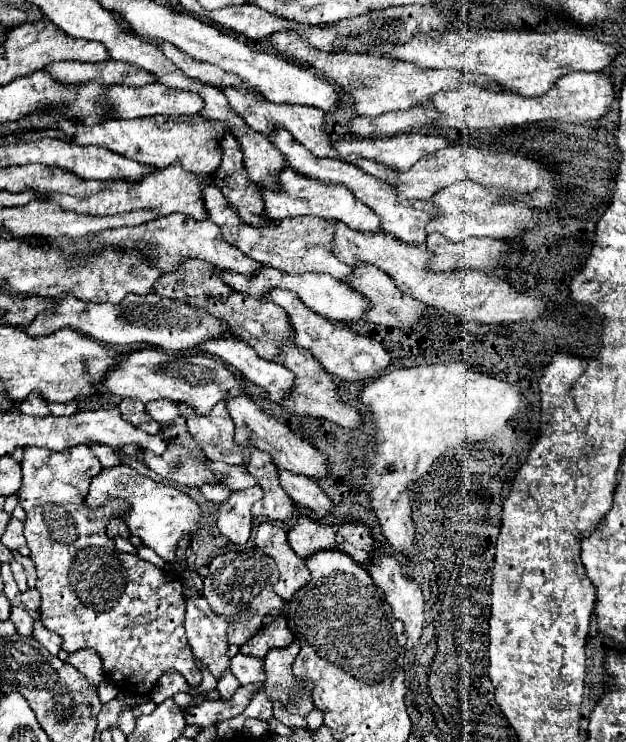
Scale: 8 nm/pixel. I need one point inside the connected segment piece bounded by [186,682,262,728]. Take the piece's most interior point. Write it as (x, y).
(208, 713)

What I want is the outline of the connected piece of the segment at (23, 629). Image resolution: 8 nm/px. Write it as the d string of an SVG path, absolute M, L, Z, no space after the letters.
M20 606L12 608L10 620L16 624L18 634L22 634L22 636L32 636L32 624L34 624L34 618L32 618L32 614L30 614L28 610L24 610L24 608L20 608Z

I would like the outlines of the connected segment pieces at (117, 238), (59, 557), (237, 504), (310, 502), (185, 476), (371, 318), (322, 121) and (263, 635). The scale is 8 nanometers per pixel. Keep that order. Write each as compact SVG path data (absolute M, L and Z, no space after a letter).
M168 214L158 218L156 222L148 222L144 226L136 226L136 228L114 228L114 230L106 230L100 234L102 242L124 248L124 246L132 246L132 242L148 242L152 246L152 262L156 262L156 266L160 266L162 272L172 272L176 270L186 258L198 258L198 260L206 260L222 270L230 270L230 272L238 272L238 274L246 274L246 276L256 276L264 264L248 258L244 252L240 252L236 246L228 244L222 236L220 226L216 226L210 220L194 220L188 214Z
M74 446L72 450L62 450L62 452L56 452L56 450L50 450L50 448L28 448L24 450L24 460L22 460L22 486L18 490L18 498L20 498L20 506L26 510L28 518L24 522L24 534L26 534L26 540L28 540L28 548L32 550L32 560L36 562L36 572L38 572L38 582L36 582L36 588L40 590L42 594L42 606L40 606L40 618L44 622L44 626L52 632L56 632L60 638L62 638L62 650L66 652L74 652L74 650L82 650L82 648L94 648L100 658L102 658L102 666L104 666L104 674L114 680L114 684L122 690L122 692L130 692L130 694L148 694L152 692L152 688L158 684L158 678L168 672L168 670L176 670L180 672L190 686L198 686L202 682L202 674L200 670L196 668L194 664L194 658L192 658L192 650L190 650L190 644L186 640L186 630L184 630L184 614L186 614L186 602L184 602L184 590L182 586L156 586L156 566L146 562L146 560L140 560L138 556L134 554L124 554L124 552L118 552L116 546L114 546L114 540L106 536L106 526L110 520L114 518L124 518L126 512L130 510L128 502L120 500L120 498L110 498L104 506L98 506L98 508L86 508L86 496L88 496L88 486L92 482L94 476L98 476L102 472L102 464L100 460L90 452L88 446Z
M260 486L236 490L230 500L218 506L216 528L234 544L246 544L252 532L252 506L264 496Z
M280 470L280 484L282 488L294 498L296 504L314 510L320 518L328 516L334 510L334 502L320 490L320 486L304 476L296 476L292 472Z
M176 418L176 426L162 426L162 434L172 434L176 442L162 454L144 454L144 462L160 478L176 484L201 487L203 484L220 484L220 478L209 470L205 464L206 454L192 440L186 420Z
M366 264L366 266L356 266L356 272L348 278L348 284L354 286L354 290L360 290L366 298L372 300L372 310L368 312L368 322L382 324L382 326L386 326L386 328L414 330L414 328L420 324L422 316L424 316L426 306L424 306L420 300L412 298L410 294L402 294L402 292L396 288L394 280L392 280L386 272L378 270L376 266L368 266L368 264Z
M222 88L222 92L228 96L230 106L234 112L238 112L250 128L254 128L260 134L272 134L272 130L284 128L288 130L306 150L310 150L314 156L324 156L324 158L340 158L338 152L332 146L330 140L330 130L326 128L326 114L320 108L310 108L310 106L284 106L284 104L274 104L266 102L264 96L252 94L246 90L236 90L236 88Z
M279 616L270 625L258 630L246 644L240 646L242 654L264 658L272 648L284 648L294 642L295 636L288 627L286 617Z

